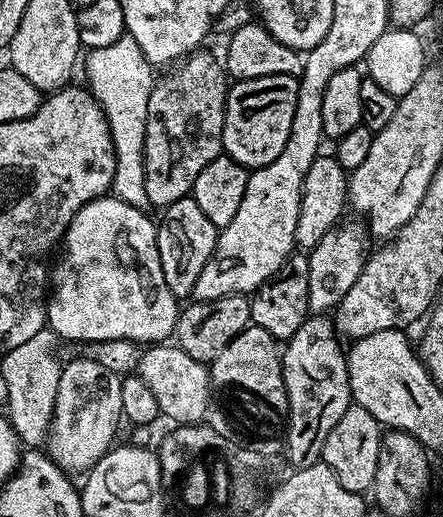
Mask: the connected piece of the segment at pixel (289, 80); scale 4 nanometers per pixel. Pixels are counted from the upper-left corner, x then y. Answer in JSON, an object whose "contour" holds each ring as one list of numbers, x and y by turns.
{"contour":[[295,75,254,77,233,82,228,89,228,100,224,102,223,154,249,169,270,165,270,161,286,149,290,125,294,125,299,84]]}

